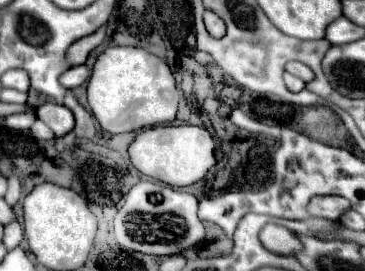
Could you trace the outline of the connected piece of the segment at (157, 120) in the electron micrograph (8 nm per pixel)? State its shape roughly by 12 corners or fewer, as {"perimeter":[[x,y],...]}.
{"perimeter":[[106,47],[88,79],[104,131],[174,121],[164,59]]}

